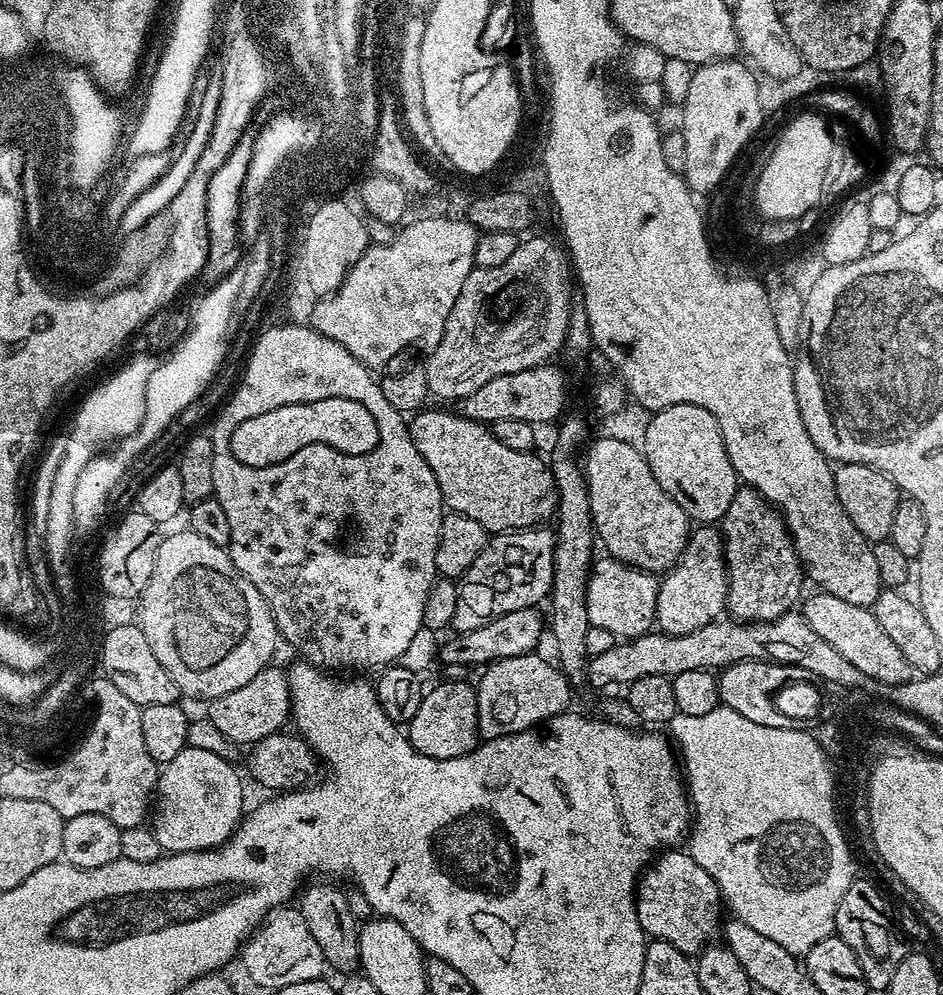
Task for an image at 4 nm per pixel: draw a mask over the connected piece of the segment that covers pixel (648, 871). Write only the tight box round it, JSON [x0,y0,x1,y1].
[636,850,722,958]

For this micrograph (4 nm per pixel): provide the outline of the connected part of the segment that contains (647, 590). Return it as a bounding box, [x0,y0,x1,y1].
[588,559,660,638]

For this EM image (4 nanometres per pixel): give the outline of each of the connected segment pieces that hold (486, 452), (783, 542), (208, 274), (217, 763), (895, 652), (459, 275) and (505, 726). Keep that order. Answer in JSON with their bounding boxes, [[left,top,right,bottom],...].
[[408,406,557,534],[718,486,806,622],[198,131,253,290],[150,747,246,853],[802,591,910,684],[311,214,478,370],[475,652,573,740]]

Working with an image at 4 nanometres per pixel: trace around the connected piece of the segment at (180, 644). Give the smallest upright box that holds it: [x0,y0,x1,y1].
[138,530,278,702]

